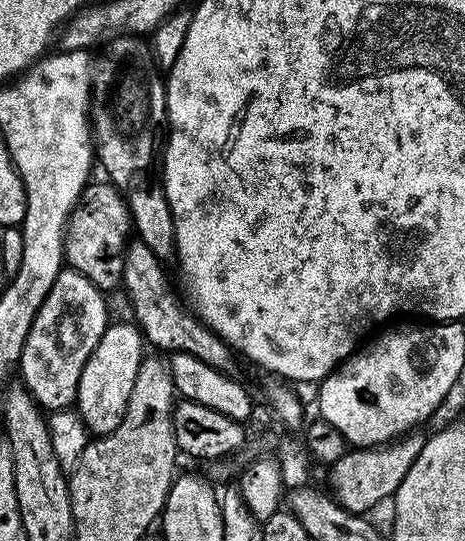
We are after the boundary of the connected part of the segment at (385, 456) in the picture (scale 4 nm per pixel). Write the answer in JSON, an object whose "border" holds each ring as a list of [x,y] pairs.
{"border":[[[412,431],[386,445],[378,447],[351,447],[348,448],[337,463],[329,466],[331,473],[330,492],[341,507],[350,513],[370,514],[370,509],[378,507],[382,501],[390,502],[395,496],[397,487],[409,475],[409,467],[417,463],[417,455],[421,455],[425,437],[419,431]]]}

